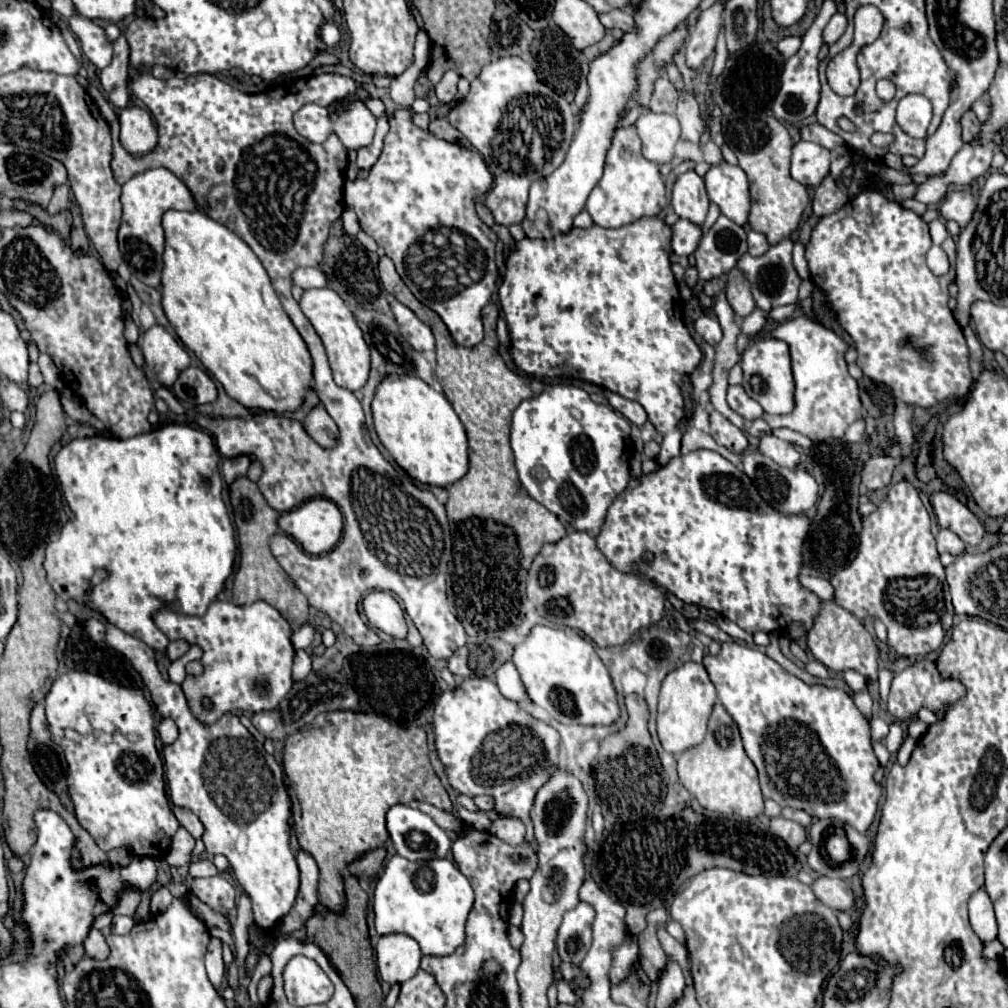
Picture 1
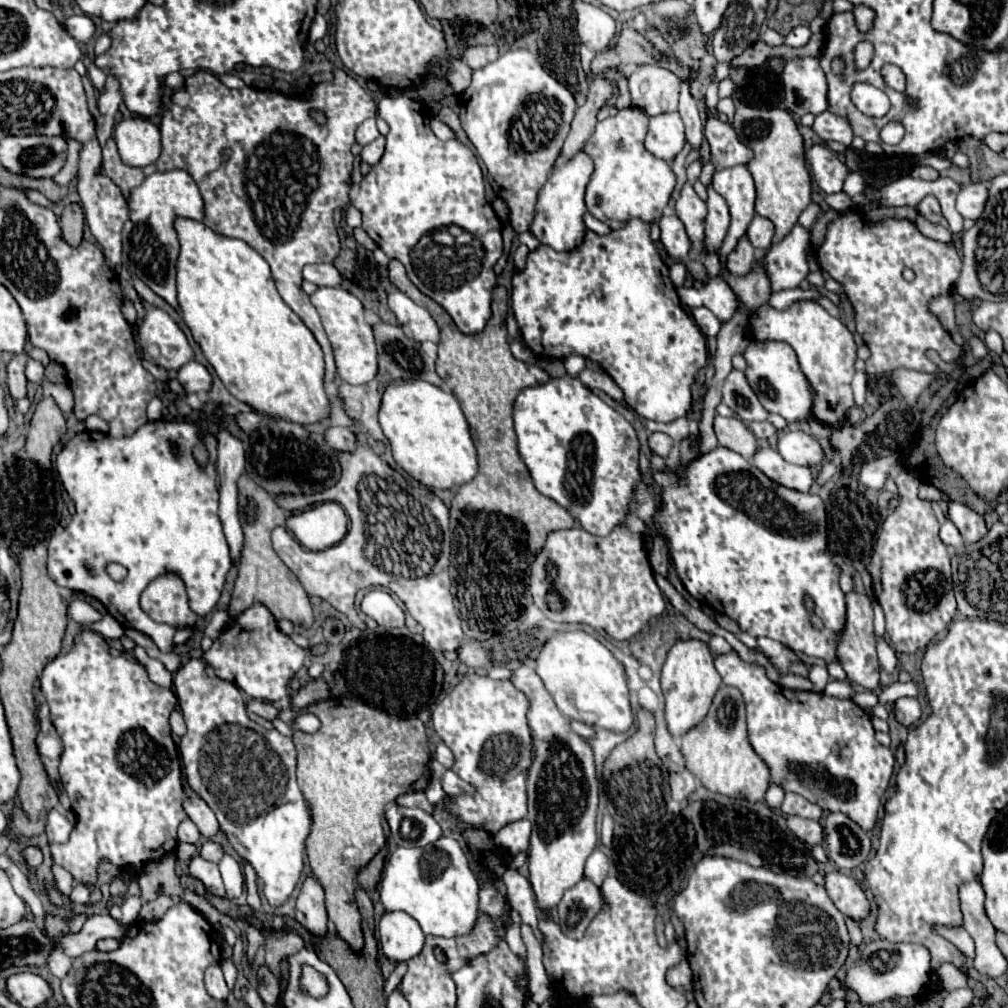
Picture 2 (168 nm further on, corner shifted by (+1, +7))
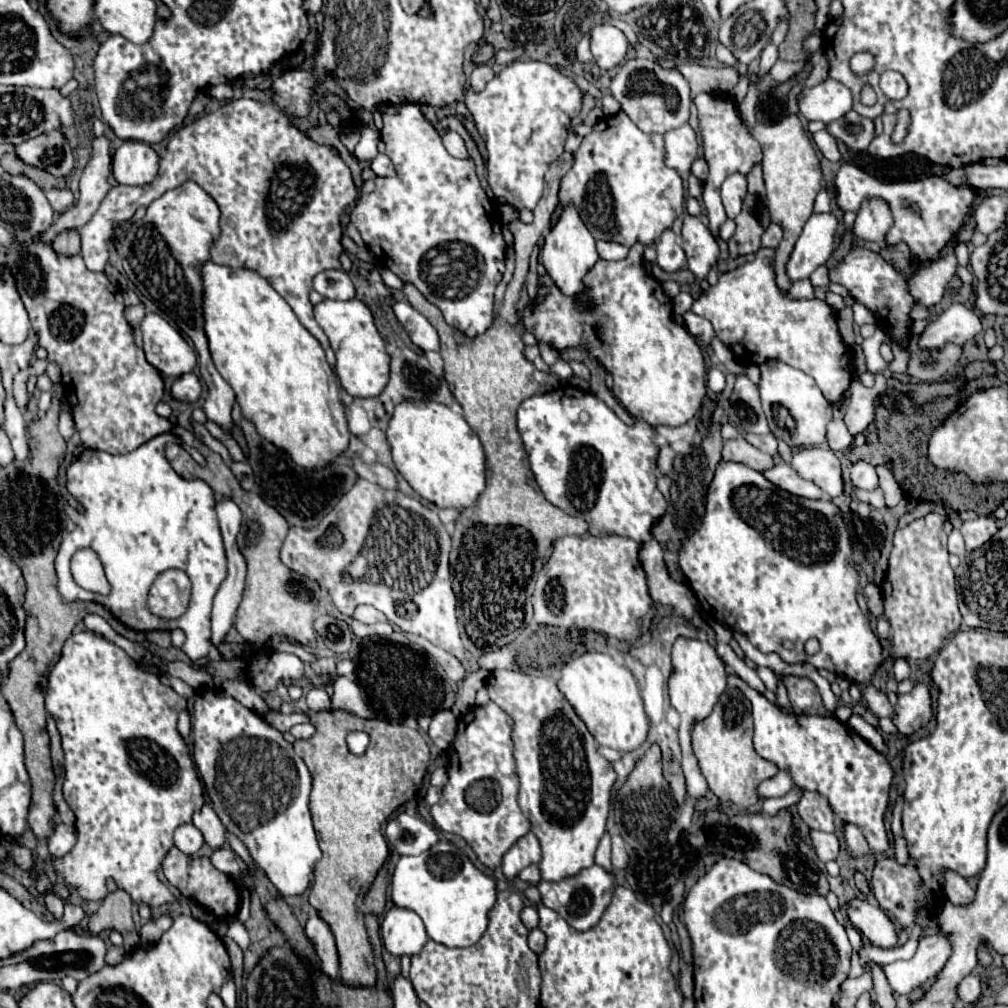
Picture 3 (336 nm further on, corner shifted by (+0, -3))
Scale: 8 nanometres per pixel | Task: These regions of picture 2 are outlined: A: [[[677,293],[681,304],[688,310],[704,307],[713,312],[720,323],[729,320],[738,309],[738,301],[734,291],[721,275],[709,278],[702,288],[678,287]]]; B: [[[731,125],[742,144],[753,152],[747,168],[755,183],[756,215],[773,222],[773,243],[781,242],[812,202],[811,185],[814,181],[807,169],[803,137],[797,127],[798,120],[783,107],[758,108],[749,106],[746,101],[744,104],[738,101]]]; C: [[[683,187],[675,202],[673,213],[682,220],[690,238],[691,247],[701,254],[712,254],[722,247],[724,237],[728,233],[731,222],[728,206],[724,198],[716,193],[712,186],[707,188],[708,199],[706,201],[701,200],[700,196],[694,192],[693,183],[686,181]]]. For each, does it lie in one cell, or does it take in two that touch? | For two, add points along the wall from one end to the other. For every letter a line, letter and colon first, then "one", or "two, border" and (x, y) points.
A: one
B: one
C: two, border (705, 201), (706, 214), (703, 236), (705, 252)

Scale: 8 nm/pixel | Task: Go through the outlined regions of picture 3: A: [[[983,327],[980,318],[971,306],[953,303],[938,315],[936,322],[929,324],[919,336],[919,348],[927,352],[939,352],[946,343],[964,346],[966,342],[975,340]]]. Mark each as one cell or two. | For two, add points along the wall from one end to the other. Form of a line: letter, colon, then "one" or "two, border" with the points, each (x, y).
A: one

